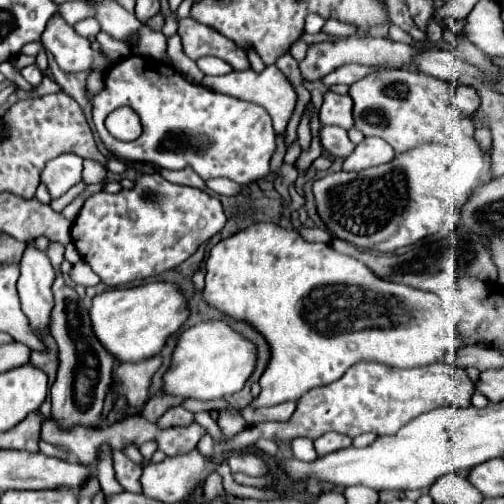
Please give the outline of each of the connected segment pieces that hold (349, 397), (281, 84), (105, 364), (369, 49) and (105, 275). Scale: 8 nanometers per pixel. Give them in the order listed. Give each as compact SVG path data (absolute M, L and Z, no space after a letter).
M360 360L346 370L346 374L326 386L310 390L304 398L298 400L296 412L290 422L262 422L248 426L236 438L226 444L220 444L222 452L244 450L260 438L298 438L306 436L316 440L324 432L340 432L350 438L356 438L364 432L374 432L378 436L396 434L412 418L430 412L442 406L466 408L474 392L474 382L466 372L450 362L436 362L430 366L418 368L392 368L380 362Z
M266 66L260 73L254 72L252 69L247 71L233 71L224 76L204 76L202 80L204 86L208 86L210 90L240 98L240 100L248 100L248 102L256 102L260 106L264 106L268 110L268 114L272 116L272 124L276 134L282 134L286 130L286 124L292 116L294 104L296 104L296 92L292 88L292 84L286 80L286 76L276 68L276 66Z
M48 246L46 254L56 270L56 282L52 286L56 304L52 310L50 330L52 330L52 336L58 344L58 352L60 352L58 354L60 366L56 372L56 382L50 388L50 400L52 400L50 414L52 414L54 422L64 430L70 430L74 426L98 428L98 426L102 426L102 408L104 408L108 388L112 384L114 358L102 346L102 342L96 338L90 316L88 316L88 306L84 306L84 300L62 280L58 266L64 260L64 246Z
M352 36L346 40L338 40L338 42L320 42L320 44L312 44L308 48L306 58L300 62L300 72L304 76L304 80L320 80L326 74L330 74L334 68L348 64L348 62L358 62L358 64L366 64L366 66L374 66L374 64L386 64L386 66L408 66L412 62L408 62L408 58L412 58L412 52L416 52L416 48L410 48L406 44L400 42L392 42L390 38L366 38L366 36Z
M144 174L132 190L90 196L72 222L70 236L84 262L106 286L122 286L176 268L200 244L218 234L224 224L226 216L216 196L198 188L170 184L160 174Z

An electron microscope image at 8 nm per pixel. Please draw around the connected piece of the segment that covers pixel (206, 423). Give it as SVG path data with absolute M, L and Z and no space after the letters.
M196 412L196 414L194 414L194 420L196 420L198 424L202 424L204 428L208 428L214 438L218 438L218 426L214 424L214 420L210 418L208 412Z

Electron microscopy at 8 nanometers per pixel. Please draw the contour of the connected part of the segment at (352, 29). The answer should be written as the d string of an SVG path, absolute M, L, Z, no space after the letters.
M326 20L326 24L324 24L324 28L322 28L324 32L328 32L328 34L332 34L332 36L348 36L348 34L356 34L356 26L354 24L344 24L344 22L340 22L340 20Z

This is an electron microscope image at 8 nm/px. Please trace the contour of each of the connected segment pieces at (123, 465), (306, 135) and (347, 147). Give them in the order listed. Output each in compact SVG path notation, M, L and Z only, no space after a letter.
M114 450L114 470L116 470L116 480L120 482L120 486L124 490L140 494L140 482L138 482L140 474L142 474L140 464L132 462L128 456Z
M304 108L304 114L302 114L300 124L298 124L298 140L300 140L300 146L302 148L308 148L310 146L310 140L312 140L312 134L310 134L310 118L312 118L312 112L308 108Z
M322 126L320 142L322 142L324 150L334 154L336 158L346 158L354 150L354 144L348 140L346 130L338 128L338 126Z

